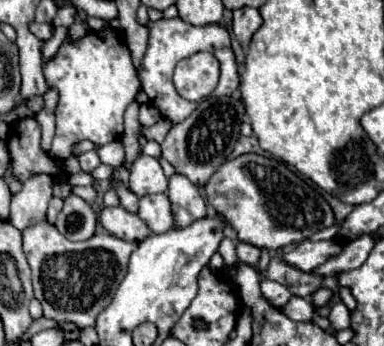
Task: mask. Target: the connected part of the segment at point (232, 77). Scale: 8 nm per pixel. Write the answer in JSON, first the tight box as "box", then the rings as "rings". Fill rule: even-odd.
{"box":[138,18,240,124],"rings":[[[162,18],[158,22],[148,22],[148,26],[150,26],[148,50],[146,50],[142,70],[138,72],[138,76],[142,82],[142,90],[148,94],[150,102],[160,110],[160,114],[164,118],[168,118],[176,124],[176,122],[186,120],[197,108],[196,102],[190,102],[176,92],[174,82],[172,82],[176,62],[188,54],[194,54],[198,50],[208,50],[218,58],[220,82],[216,86],[216,96],[230,96],[240,86],[240,78],[236,72],[236,60],[234,60],[234,54],[230,48],[230,34],[222,24],[218,24],[218,26],[190,26],[182,18],[172,18],[172,20]]]}

